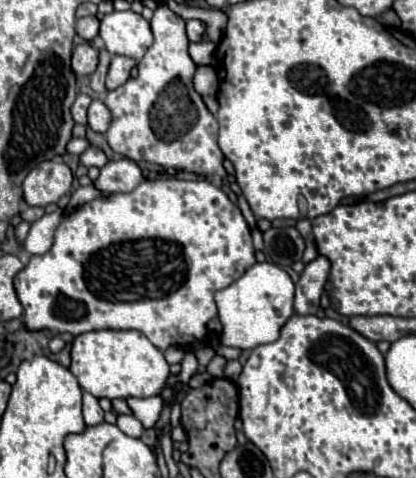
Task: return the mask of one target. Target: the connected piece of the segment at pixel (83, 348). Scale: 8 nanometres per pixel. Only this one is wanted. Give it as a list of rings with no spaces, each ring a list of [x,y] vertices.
[[[97,330],[97,332],[87,332],[87,334],[77,336],[73,340],[69,370],[79,380],[79,386],[85,392],[93,394],[95,398],[109,398],[109,400],[159,396],[165,390],[167,378],[169,378],[169,364],[165,362],[163,352],[157,350],[149,342],[149,338],[137,330]]]

